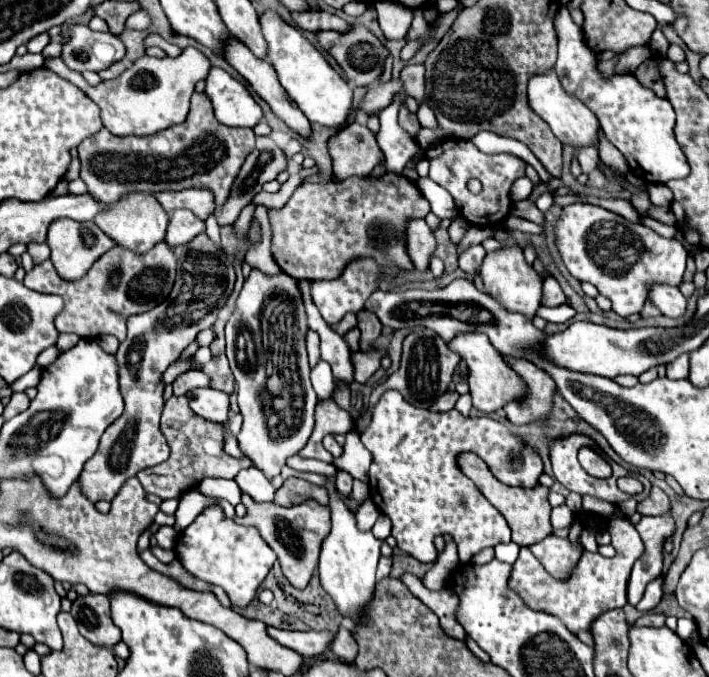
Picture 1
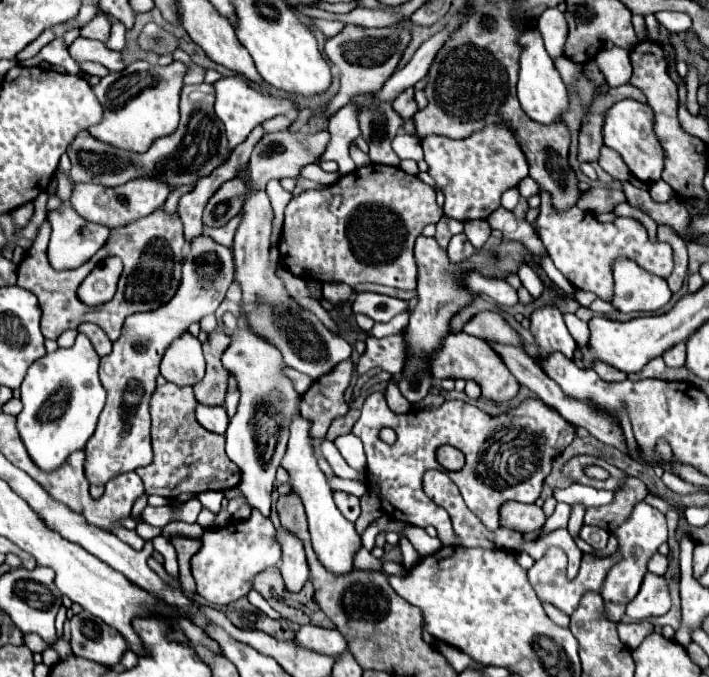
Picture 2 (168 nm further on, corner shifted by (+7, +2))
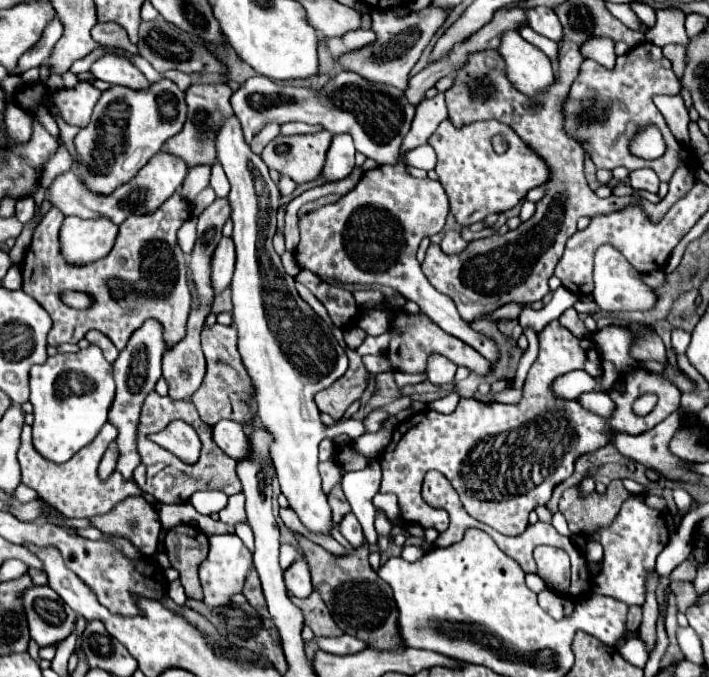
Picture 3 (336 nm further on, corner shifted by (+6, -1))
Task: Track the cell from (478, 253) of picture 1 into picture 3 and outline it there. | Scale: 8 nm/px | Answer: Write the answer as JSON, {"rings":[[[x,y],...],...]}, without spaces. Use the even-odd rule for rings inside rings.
{"rings":[[[447,232],[443,242],[441,242],[441,248],[447,252],[447,254],[459,254],[463,252],[467,246],[467,242],[461,238],[459,232]]]}

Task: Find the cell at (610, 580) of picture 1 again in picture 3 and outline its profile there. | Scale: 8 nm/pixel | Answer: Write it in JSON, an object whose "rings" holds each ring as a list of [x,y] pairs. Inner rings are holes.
{"rings":[[[537,546],[535,562],[537,562],[537,574],[543,578],[545,588],[555,592],[561,598],[563,606],[565,606],[565,600],[575,606],[569,594],[569,576],[571,576],[569,556],[563,550],[553,546]]]}

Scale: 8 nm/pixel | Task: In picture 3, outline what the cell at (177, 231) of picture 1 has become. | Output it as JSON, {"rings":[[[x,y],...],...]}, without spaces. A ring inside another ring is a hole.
{"rings":[[[195,166],[189,170],[185,182],[181,184],[181,190],[179,194],[183,198],[187,198],[187,202],[193,202],[195,196],[209,186],[209,174],[211,174],[211,168],[209,166]]]}

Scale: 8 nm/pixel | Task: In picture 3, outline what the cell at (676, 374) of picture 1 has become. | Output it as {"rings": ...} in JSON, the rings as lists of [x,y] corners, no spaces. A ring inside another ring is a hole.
{"rings":[[[675,328],[675,330],[671,332],[673,352],[675,352],[675,354],[685,354],[685,350],[687,350],[687,346],[689,346],[689,340],[691,340],[691,334],[689,334],[689,332]]]}

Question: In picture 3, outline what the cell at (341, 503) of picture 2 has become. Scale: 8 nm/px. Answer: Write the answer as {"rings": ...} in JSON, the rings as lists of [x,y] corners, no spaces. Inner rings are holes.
{"rings":[[[349,512],[349,514],[345,514],[345,516],[341,518],[341,522],[339,522],[339,532],[341,532],[355,548],[359,548],[359,546],[363,544],[363,530],[361,530],[361,524],[359,524],[359,520],[355,518],[353,512]]]}

